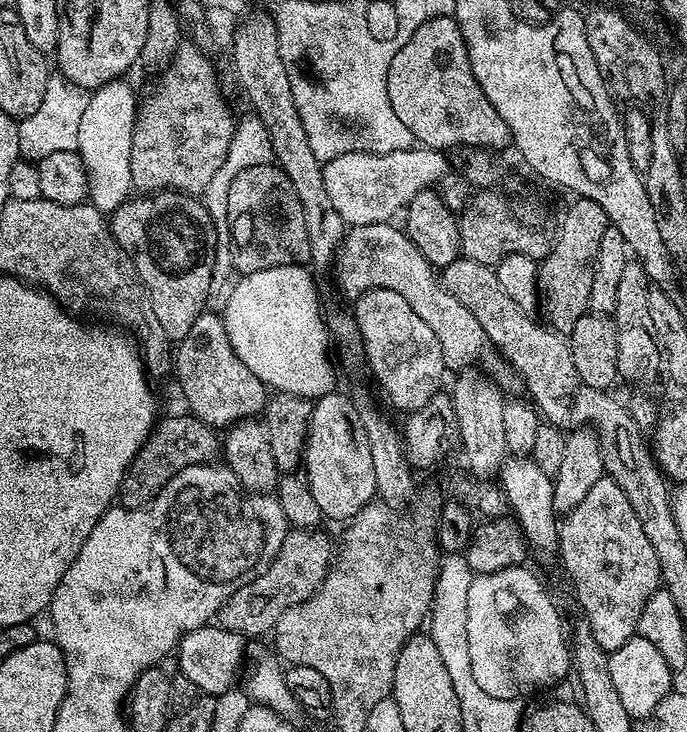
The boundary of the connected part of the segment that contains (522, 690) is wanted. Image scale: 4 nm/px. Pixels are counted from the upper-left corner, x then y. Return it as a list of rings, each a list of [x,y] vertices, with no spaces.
[[[513,566],[490,574],[476,574],[470,582],[470,590],[466,597],[466,634],[470,642],[470,670],[474,670],[474,682],[478,682],[478,686],[486,690],[486,694],[525,698],[524,696],[538,691],[539,688],[548,688],[551,684],[558,683],[567,672],[570,672],[570,644],[566,639],[566,626],[564,630],[564,624],[560,621],[560,612],[556,609],[555,602],[548,597],[547,590],[540,585],[539,578],[534,573],[527,572],[526,569],[527,567],[524,566]]]

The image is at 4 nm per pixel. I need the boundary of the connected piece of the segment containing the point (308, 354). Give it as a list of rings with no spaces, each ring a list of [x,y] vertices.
[[[291,264],[241,275],[233,288],[233,294],[222,304],[222,315],[230,346],[234,346],[234,354],[242,358],[246,370],[252,371],[269,389],[298,394],[315,401],[333,391],[335,384],[332,383],[336,376],[328,361],[330,337],[326,316],[322,308],[320,312],[320,296],[316,293],[316,284],[308,270],[307,267]]]

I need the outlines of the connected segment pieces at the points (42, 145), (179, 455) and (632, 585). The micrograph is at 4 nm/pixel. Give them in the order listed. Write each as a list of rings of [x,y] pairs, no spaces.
[[[49,73],[42,104],[34,114],[23,117],[17,123],[21,159],[37,162],[54,152],[77,151],[78,129],[90,97],[91,93],[87,89],[65,79],[63,73]]]
[[[168,416],[152,429],[152,435],[141,446],[134,462],[126,470],[120,483],[118,504],[121,508],[143,508],[152,497],[157,496],[167,484],[173,483],[176,476],[186,466],[213,463],[221,455],[222,440],[206,422],[197,416]]]
[[[608,475],[596,481],[582,502],[559,521],[559,556],[565,574],[576,587],[583,619],[588,621],[598,646],[611,654],[637,635],[638,614],[642,614],[646,598],[661,587],[658,554],[654,554],[638,514],[634,514],[626,494],[622,494],[622,486]]]

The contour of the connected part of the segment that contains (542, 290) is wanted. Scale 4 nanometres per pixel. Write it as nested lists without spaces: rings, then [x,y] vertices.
[[[576,198],[564,212],[560,220],[560,233],[551,241],[548,253],[539,261],[536,273],[536,290],[538,308],[544,317],[547,327],[561,333],[567,333],[589,311],[590,282],[592,267],[596,264],[598,242],[602,242],[602,234],[610,227],[606,210],[598,206],[598,202]]]

